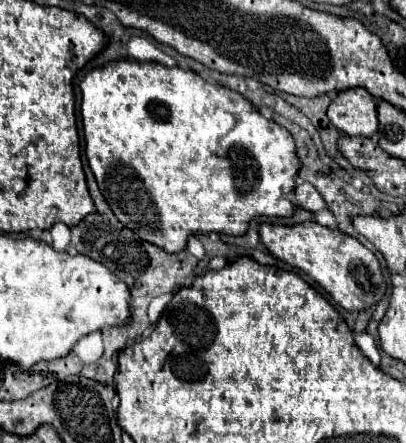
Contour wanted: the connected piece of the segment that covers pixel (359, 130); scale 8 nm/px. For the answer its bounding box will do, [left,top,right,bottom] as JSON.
[327,88,377,138]

